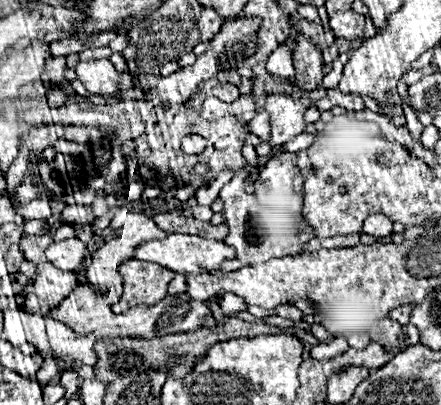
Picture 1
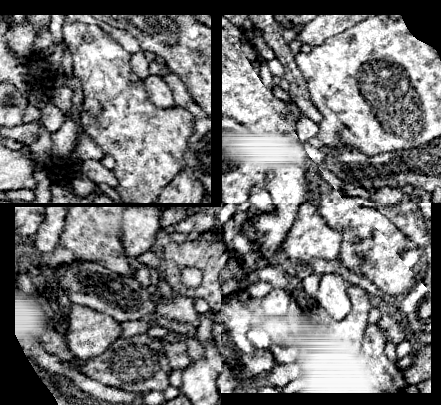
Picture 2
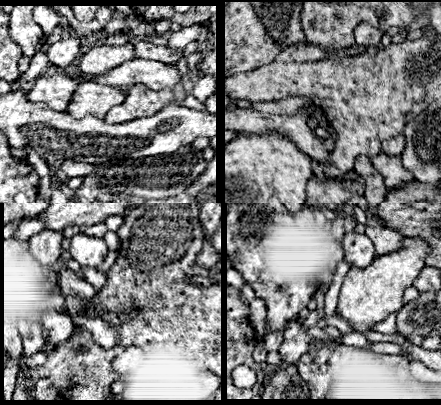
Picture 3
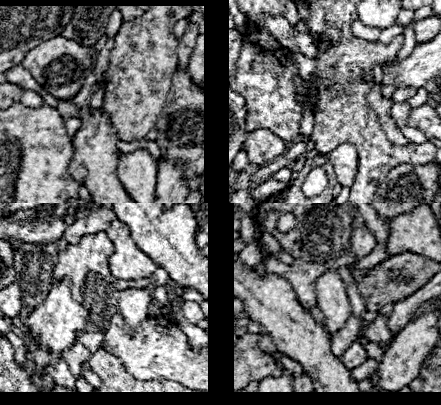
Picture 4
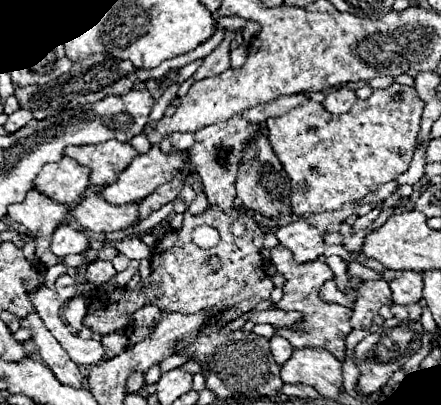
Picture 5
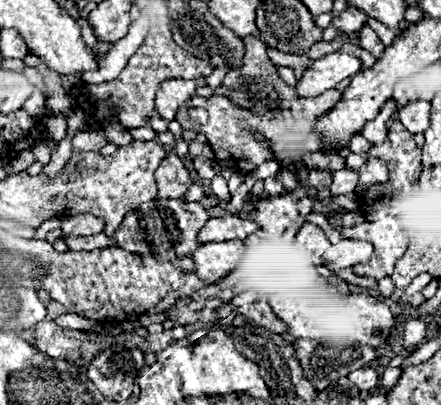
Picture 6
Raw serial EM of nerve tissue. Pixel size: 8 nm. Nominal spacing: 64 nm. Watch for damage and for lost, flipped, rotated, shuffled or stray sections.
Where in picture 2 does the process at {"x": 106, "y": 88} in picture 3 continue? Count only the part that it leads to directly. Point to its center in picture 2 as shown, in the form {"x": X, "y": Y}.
{"x": 394, "y": 266}

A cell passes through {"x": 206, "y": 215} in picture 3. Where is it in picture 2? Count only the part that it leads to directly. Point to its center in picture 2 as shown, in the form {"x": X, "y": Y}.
{"x": 131, "y": 328}

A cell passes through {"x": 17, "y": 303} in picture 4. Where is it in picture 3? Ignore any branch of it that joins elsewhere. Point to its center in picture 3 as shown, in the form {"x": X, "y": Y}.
{"x": 74, "y": 169}

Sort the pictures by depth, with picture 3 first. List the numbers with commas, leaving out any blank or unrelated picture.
3, 5, 1, 2, 6, 4

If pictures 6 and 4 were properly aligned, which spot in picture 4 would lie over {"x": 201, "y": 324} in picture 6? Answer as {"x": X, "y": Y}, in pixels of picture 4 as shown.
{"x": 78, "y": 157}

